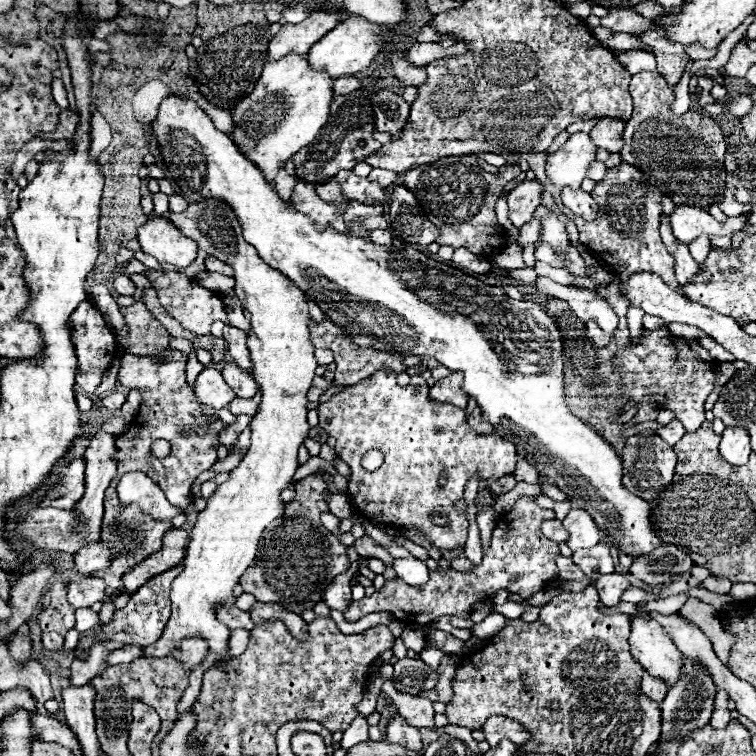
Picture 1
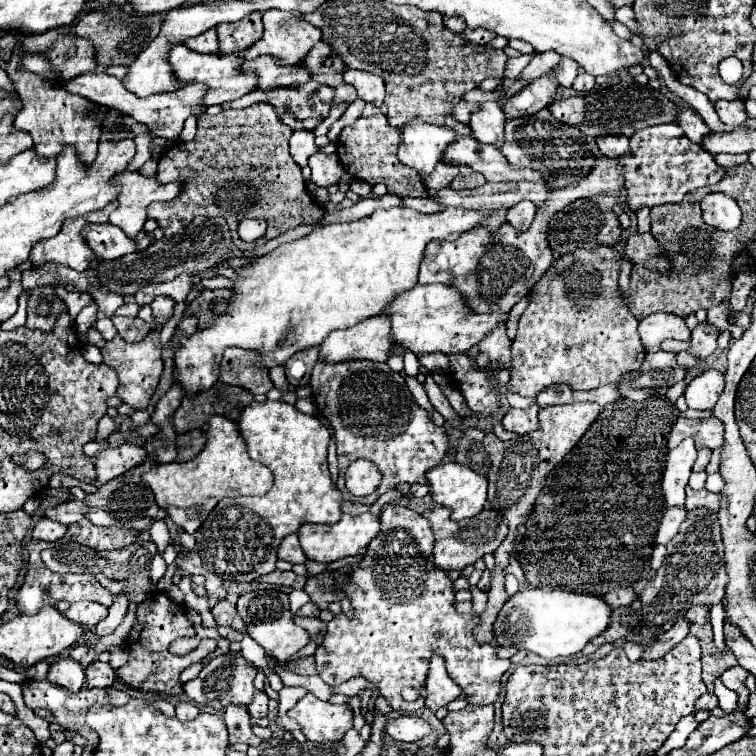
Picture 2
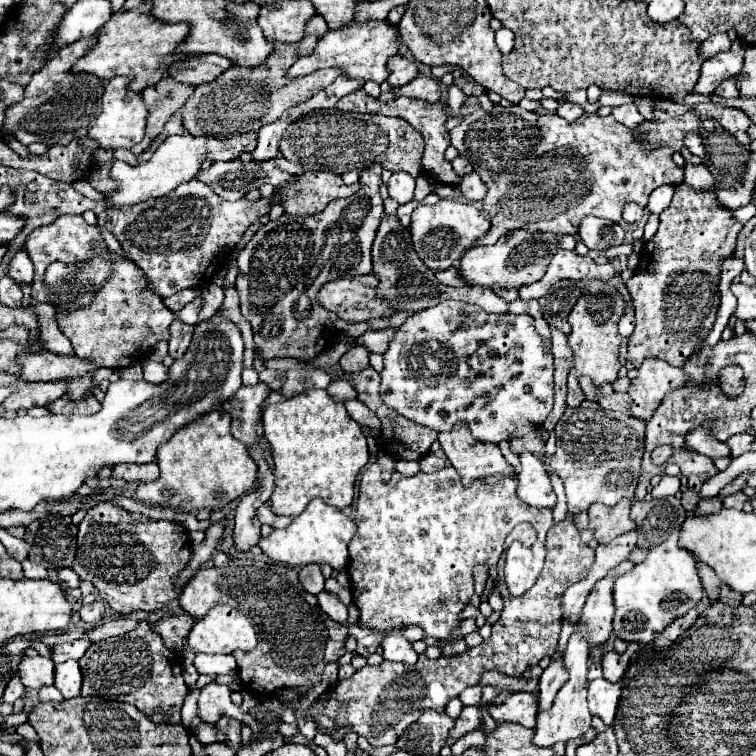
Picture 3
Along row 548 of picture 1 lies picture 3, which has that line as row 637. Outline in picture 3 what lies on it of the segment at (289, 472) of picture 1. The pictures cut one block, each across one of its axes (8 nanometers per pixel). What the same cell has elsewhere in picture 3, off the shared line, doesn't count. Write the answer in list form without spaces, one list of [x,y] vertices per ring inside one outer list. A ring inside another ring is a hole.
[[[218,604],[208,614],[194,622],[188,634],[188,646],[194,652],[206,654],[232,654],[234,650],[254,650],[258,644],[254,626],[250,620],[226,606]]]

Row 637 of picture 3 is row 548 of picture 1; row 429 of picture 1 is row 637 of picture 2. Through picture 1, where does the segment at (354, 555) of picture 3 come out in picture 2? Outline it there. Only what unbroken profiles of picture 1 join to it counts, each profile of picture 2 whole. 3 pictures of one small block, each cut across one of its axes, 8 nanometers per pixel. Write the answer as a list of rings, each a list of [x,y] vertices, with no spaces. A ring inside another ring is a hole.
[[[400,504],[384,506],[380,514],[380,524],[382,532],[378,532],[378,536],[368,544],[364,558],[358,562],[358,566],[352,566],[352,572],[348,574],[350,580],[354,580],[354,584],[346,588],[346,596],[350,598],[352,608],[356,610],[354,618],[334,616],[334,620],[328,622],[322,644],[316,648],[314,658],[316,658],[318,676],[330,686],[340,686],[342,682],[354,676],[364,676],[380,690],[380,694],[388,700],[392,710],[416,712],[424,706],[424,680],[428,674],[428,660],[430,656],[438,654],[444,658],[448,674],[466,692],[466,700],[470,704],[496,702],[500,694],[502,674],[510,668],[510,660],[500,660],[496,656],[498,642],[492,644],[474,642],[472,628],[478,624],[478,616],[470,613],[458,614],[454,610],[452,580],[446,576],[446,572],[438,572],[438,568],[434,568],[432,560],[434,538],[430,532],[430,524],[414,510],[404,508]],[[406,686],[416,688],[420,692],[418,700],[406,702],[402,698],[400,692]]]

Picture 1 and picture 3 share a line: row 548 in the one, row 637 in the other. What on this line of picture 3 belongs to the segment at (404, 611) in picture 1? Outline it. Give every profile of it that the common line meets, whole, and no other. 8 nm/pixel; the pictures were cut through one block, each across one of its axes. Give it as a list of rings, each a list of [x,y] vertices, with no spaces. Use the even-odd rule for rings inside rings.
[[[564,520],[562,524],[556,524],[550,528],[547,533],[545,542],[545,564],[542,574],[538,578],[538,582],[532,586],[532,590],[528,590],[524,596],[514,598],[506,584],[504,584],[504,576],[502,576],[502,564],[498,564],[498,588],[502,592],[504,598],[504,610],[502,610],[502,618],[492,626],[492,634],[488,640],[484,640],[480,646],[476,648],[468,648],[462,654],[456,654],[452,658],[448,656],[440,656],[436,660],[430,660],[426,654],[418,656],[418,662],[414,666],[408,664],[398,664],[398,662],[382,662],[378,666],[364,666],[360,670],[356,670],[356,674],[352,678],[346,680],[336,680],[330,686],[330,692],[324,694],[320,698],[320,704],[314,706],[312,716],[318,724],[318,728],[324,734],[330,734],[332,740],[340,742],[344,740],[344,736],[348,732],[356,732],[358,736],[364,736],[372,746],[380,748],[386,744],[394,744],[398,740],[398,736],[406,730],[406,726],[410,726],[412,722],[416,722],[422,714],[422,710],[426,708],[434,708],[436,712],[444,712],[446,704],[450,698],[456,698],[464,688],[478,684],[482,674],[488,670],[498,670],[506,676],[522,676],[526,668],[538,664],[544,656],[552,656],[556,652],[558,646],[558,636],[560,636],[560,624],[562,624],[562,592],[566,592],[566,588],[570,584],[576,584],[578,580],[584,580],[586,572],[590,570],[590,566],[594,564],[594,550],[584,544],[580,540],[580,534],[574,526],[574,520]]]

